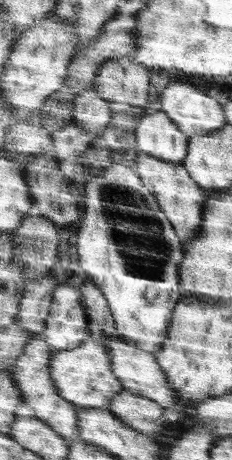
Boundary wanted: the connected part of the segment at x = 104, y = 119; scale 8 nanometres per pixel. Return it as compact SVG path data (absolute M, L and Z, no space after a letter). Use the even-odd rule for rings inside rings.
M97 86L92 91L78 94L75 99L74 123L84 127L90 133L102 133L110 123L112 123L112 111L122 111L112 109L118 105L110 105L111 101L106 101L97 90Z

